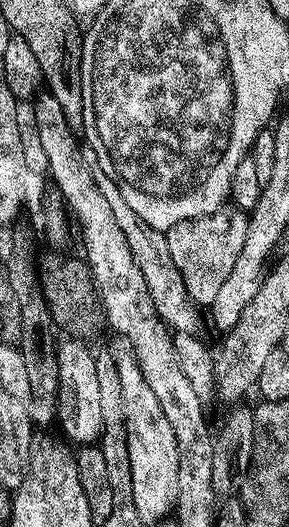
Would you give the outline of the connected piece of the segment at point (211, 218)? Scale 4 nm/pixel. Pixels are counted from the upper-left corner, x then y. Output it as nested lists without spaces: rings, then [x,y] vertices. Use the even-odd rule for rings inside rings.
[[[223,207],[207,217],[199,217],[180,225],[173,225],[165,230],[168,251],[171,257],[180,258],[182,283],[186,288],[186,296],[195,305],[208,307],[220,295],[220,287],[224,287],[224,279],[232,275],[232,267],[236,267],[236,259],[244,248],[244,239],[236,239],[232,231],[234,208]]]

